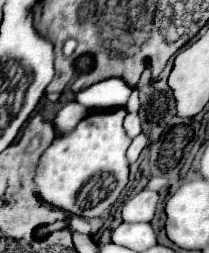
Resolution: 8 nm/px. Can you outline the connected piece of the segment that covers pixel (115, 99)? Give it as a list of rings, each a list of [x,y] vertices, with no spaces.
[[[107,78],[89,88],[83,88],[75,94],[75,102],[83,104],[85,108],[97,110],[111,110],[123,108],[129,100],[131,88],[121,78]]]

